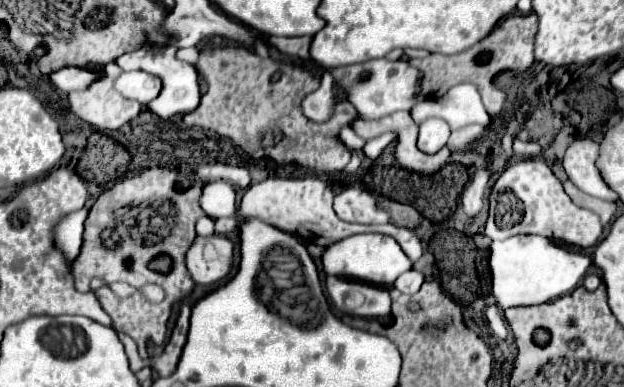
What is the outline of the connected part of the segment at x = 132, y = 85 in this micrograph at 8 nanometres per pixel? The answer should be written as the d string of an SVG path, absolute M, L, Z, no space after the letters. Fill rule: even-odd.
M130 71L130 73L122 73L118 77L116 89L126 99L134 99L146 107L150 101L154 101L160 95L162 81L150 73L144 73L144 71Z

